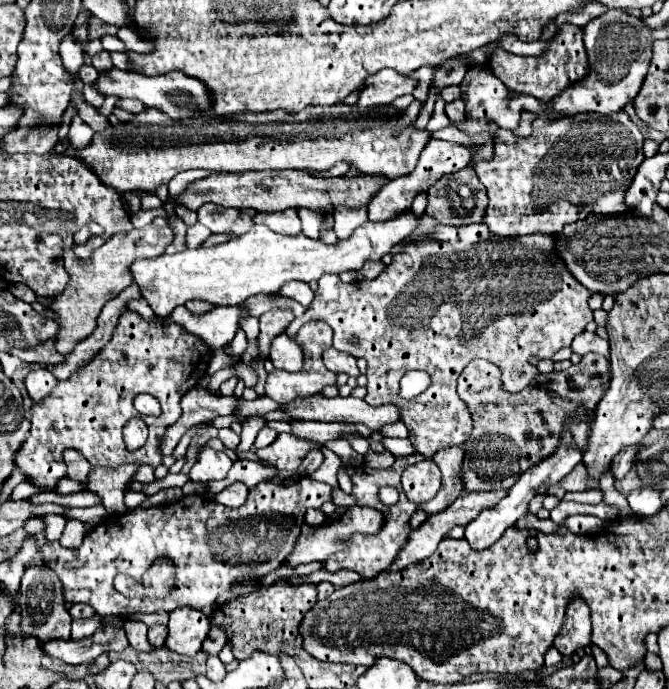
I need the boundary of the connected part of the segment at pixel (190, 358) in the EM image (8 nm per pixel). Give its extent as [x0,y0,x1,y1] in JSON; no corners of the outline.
[16,311,212,487]

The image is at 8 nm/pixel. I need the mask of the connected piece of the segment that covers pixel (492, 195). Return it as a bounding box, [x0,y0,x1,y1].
[476,111,644,237]

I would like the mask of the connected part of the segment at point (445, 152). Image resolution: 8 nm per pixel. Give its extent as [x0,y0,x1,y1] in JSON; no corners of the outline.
[368,139,476,221]

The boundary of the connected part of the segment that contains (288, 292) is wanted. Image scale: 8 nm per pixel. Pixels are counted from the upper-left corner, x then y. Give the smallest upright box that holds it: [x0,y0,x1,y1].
[278,281,314,307]

